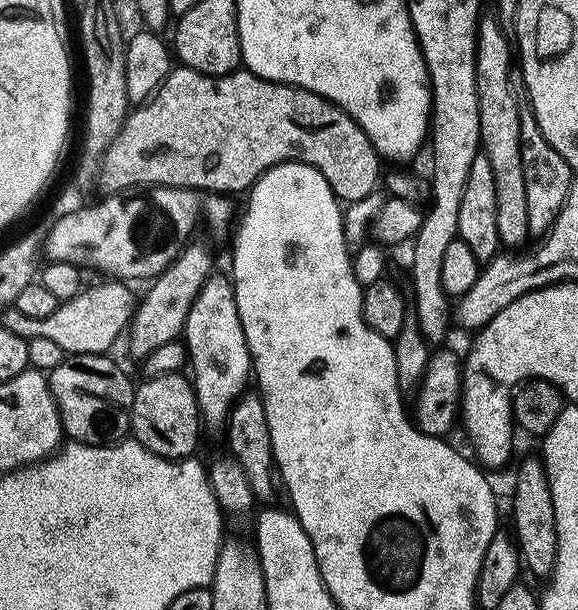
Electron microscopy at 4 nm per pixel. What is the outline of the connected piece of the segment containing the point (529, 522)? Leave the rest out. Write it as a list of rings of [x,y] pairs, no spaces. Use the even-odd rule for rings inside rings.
[[[544,459],[525,460],[517,472],[517,489],[513,492],[513,528],[528,575],[530,572],[542,582],[548,581],[557,565],[559,534],[555,522],[555,498],[551,494],[549,471],[545,468]]]

